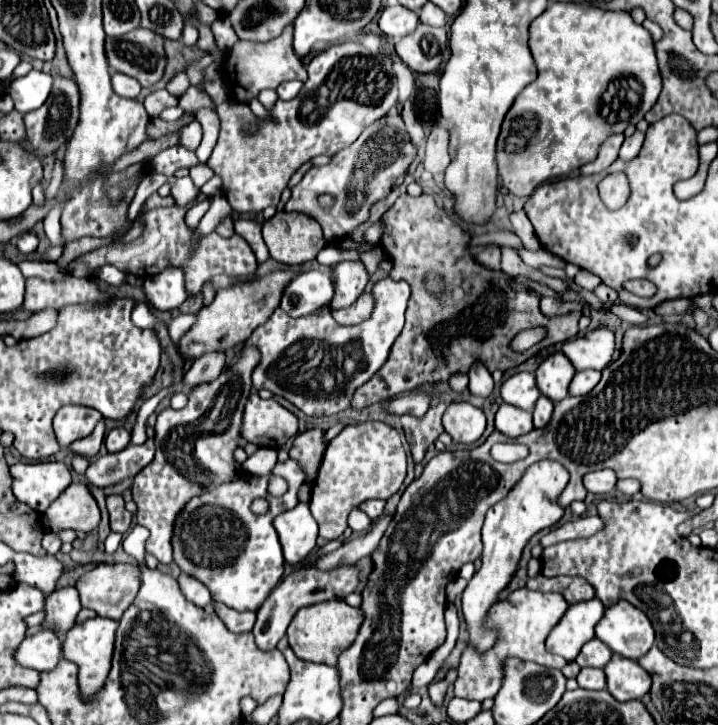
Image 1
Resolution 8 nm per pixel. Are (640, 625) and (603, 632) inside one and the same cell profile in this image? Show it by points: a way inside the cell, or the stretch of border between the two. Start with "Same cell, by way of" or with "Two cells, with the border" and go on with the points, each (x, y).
Same cell, by way of (622, 629)

